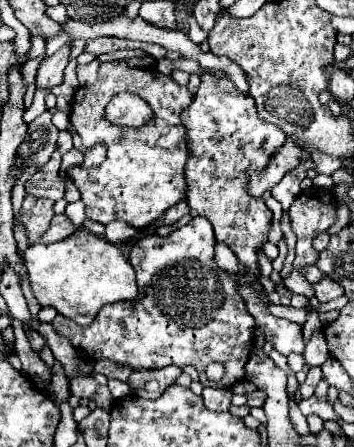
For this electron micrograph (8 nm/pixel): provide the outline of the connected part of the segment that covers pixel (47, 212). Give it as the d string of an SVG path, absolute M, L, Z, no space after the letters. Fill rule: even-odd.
M32 195L24 197L22 211L20 211L20 221L26 227L30 245L36 243L40 233L44 233L48 229L50 219L54 217L52 203L54 201L50 201L50 199L38 199L38 197L32 197Z

